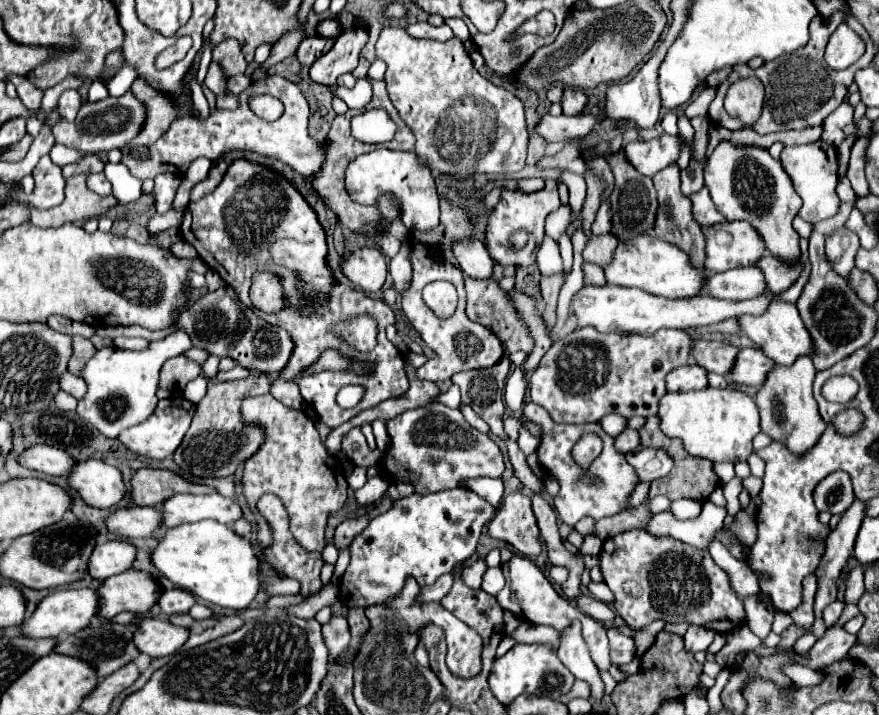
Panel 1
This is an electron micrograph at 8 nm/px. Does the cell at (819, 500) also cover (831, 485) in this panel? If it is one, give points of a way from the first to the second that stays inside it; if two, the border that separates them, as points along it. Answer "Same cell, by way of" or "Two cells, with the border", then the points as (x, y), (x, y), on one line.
Same cell, by way of (821, 491)

